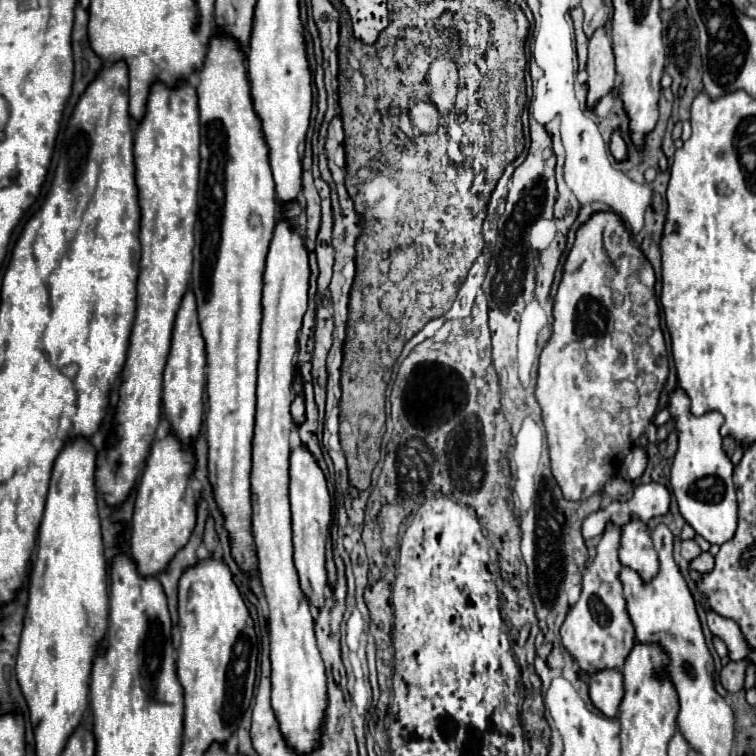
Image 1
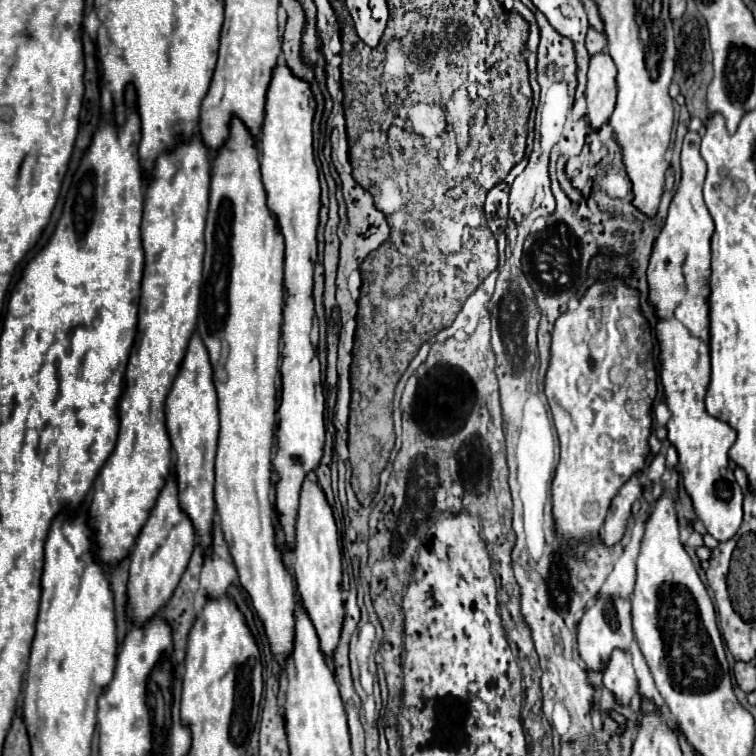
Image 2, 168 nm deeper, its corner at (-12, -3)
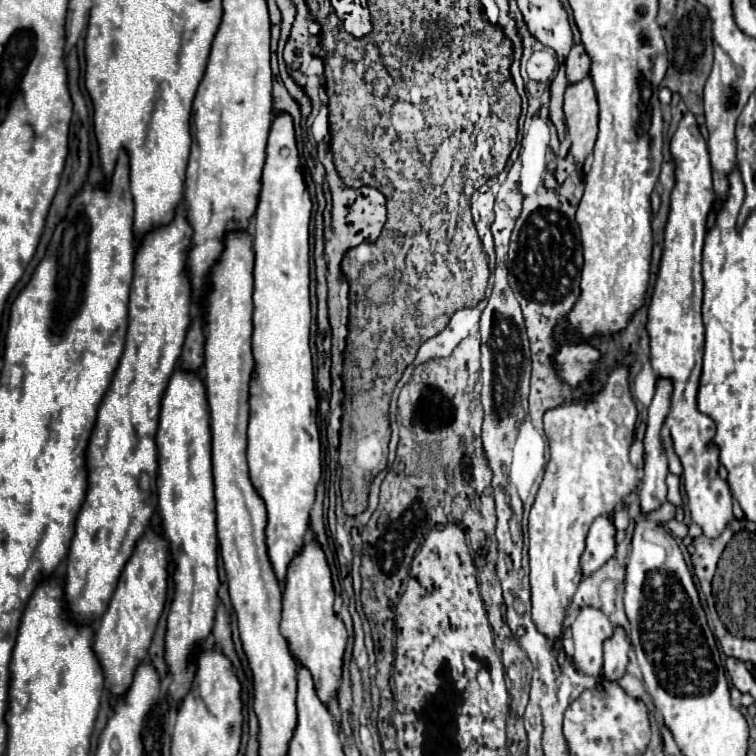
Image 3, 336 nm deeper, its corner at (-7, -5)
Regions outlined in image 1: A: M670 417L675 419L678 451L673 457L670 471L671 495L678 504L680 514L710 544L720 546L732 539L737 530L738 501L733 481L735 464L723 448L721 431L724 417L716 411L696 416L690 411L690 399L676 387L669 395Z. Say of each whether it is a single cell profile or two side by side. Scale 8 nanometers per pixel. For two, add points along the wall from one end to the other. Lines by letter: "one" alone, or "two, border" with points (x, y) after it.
A: one

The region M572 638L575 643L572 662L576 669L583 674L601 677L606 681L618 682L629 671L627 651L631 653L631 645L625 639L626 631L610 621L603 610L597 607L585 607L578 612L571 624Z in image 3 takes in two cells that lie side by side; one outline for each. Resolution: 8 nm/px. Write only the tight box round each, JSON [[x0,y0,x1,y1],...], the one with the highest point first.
[[571,607,615,678],[602,626,631,682]]

